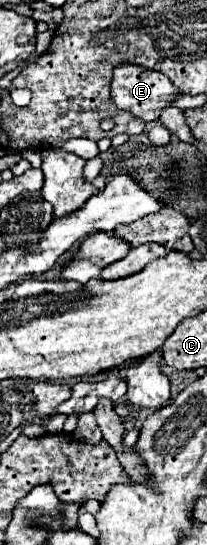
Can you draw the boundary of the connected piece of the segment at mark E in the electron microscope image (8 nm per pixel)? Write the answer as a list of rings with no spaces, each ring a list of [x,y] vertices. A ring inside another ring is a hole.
[[[121,62],[113,68],[113,78],[111,78],[111,102],[119,108],[119,110],[127,110],[133,116],[141,118],[143,122],[153,122],[159,118],[161,108],[169,106],[167,100],[171,100],[173,96],[177,96],[179,90],[169,82],[169,78],[165,78],[163,74],[159,74],[157,70],[147,70],[139,64],[131,64],[131,62]]]

